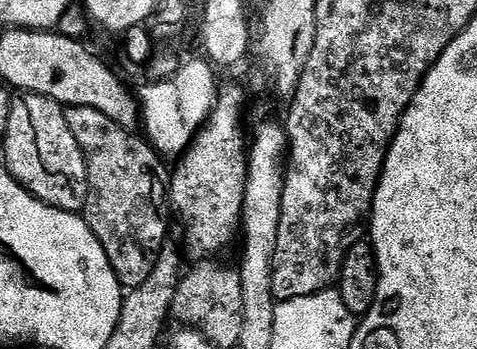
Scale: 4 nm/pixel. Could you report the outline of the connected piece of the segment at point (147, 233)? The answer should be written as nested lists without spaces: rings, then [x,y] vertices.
[[[68,107],[65,119],[83,152],[89,173],[89,201],[85,203],[83,217],[103,244],[103,252],[107,252],[107,260],[122,287],[126,291],[139,288],[151,276],[159,252],[167,245],[167,186],[164,181],[161,183],[165,174],[162,155],[140,133],[124,130],[115,120],[107,120],[103,112],[95,112],[95,108]]]

